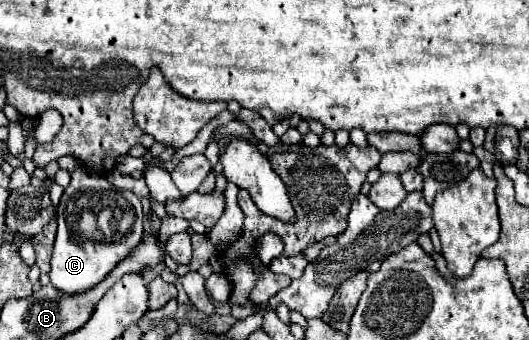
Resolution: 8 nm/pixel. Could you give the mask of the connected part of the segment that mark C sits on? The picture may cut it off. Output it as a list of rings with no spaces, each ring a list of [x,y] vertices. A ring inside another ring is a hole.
[[[76,168],[72,172],[72,182],[64,190],[56,220],[58,220],[58,234],[54,242],[54,252],[50,260],[50,282],[54,288],[66,292],[66,294],[78,294],[82,290],[88,290],[90,286],[96,286],[114,266],[126,258],[126,254],[142,240],[144,212],[140,198],[130,190],[118,190],[114,188],[104,176],[88,170],[88,168]],[[82,210],[88,210],[96,214],[100,238],[86,238],[82,236],[80,228],[76,228],[76,222],[80,220]]]

